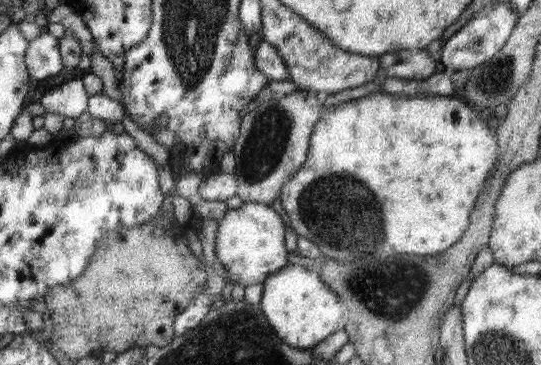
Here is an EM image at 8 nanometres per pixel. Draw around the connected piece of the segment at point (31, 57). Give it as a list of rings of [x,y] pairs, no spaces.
[[[48,30],[32,39],[27,51],[29,75],[34,79],[47,79],[59,75],[63,71],[64,62],[61,61],[59,48],[57,37],[53,37]]]

